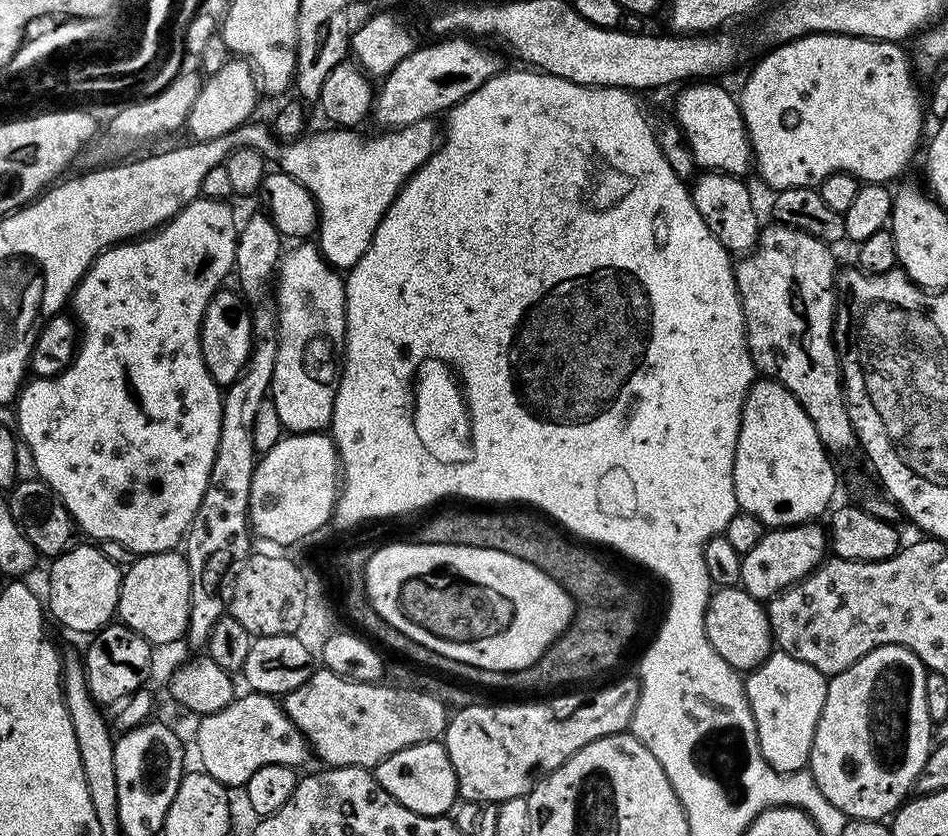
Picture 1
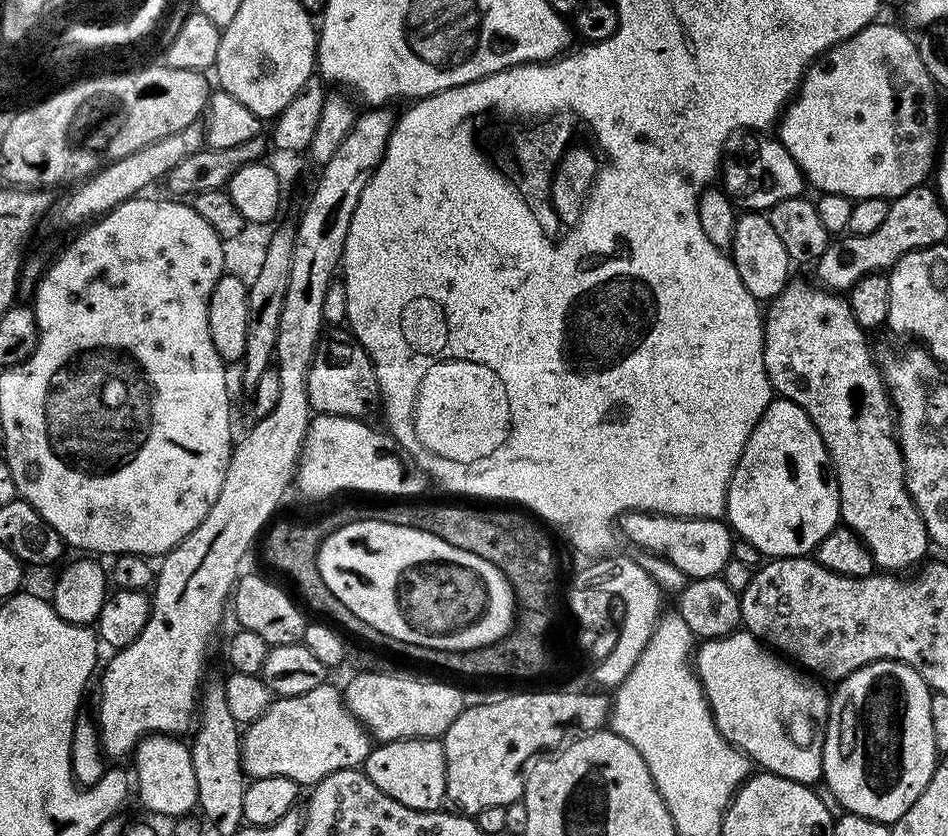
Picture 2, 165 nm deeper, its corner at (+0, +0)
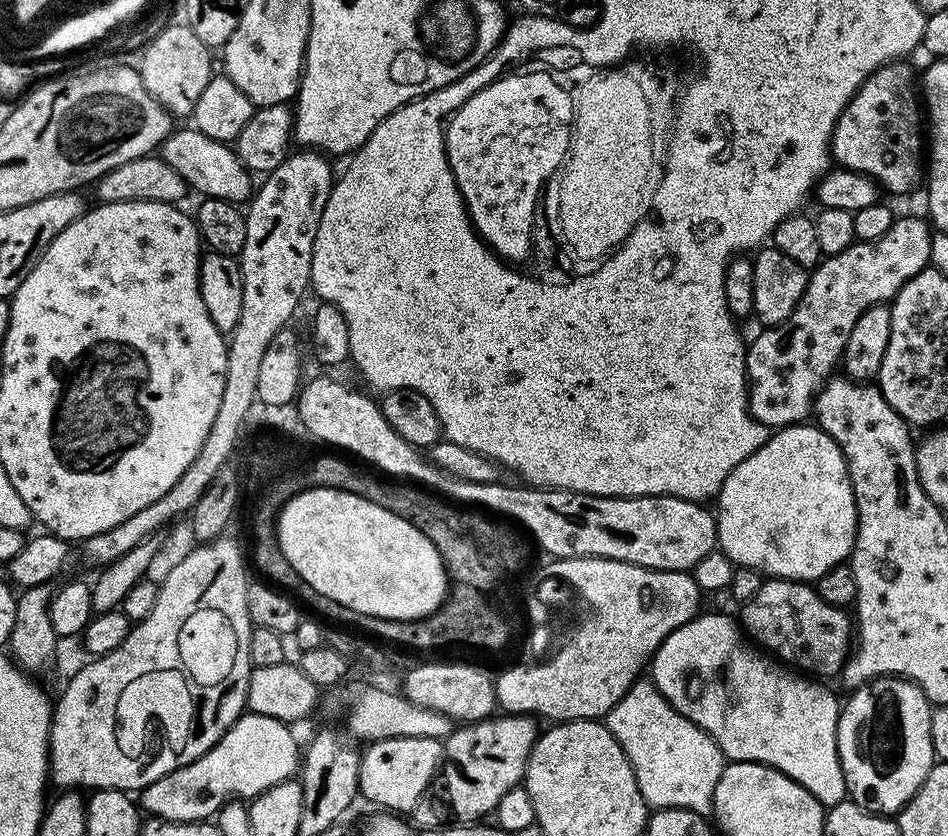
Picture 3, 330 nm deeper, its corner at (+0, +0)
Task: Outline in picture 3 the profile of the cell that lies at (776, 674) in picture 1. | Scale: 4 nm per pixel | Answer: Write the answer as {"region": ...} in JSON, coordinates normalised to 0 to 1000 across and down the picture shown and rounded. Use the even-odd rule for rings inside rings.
{"region":[[[743,736],[726,742],[694,773],[686,791],[686,812],[692,824],[715,854],[738,870],[769,910],[789,910],[819,919],[845,938],[870,968],[891,961],[895,946],[882,886],[887,839],[882,839],[881,830],[869,819],[872,817],[841,806],[794,774],[773,738],[771,742],[768,737]]]}

